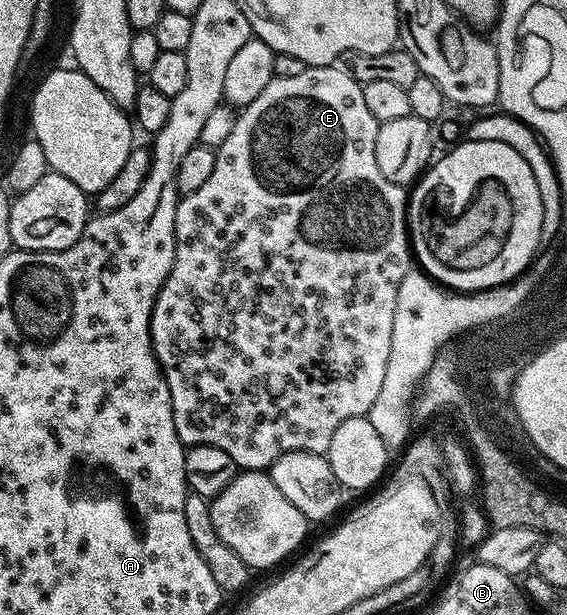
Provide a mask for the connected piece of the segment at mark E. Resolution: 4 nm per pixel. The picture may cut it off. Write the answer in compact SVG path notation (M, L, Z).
M306 66L302 74L295 78L282 78L273 76L270 86L254 98L254 102L243 105L240 117L236 125L228 132L228 137L218 144L216 161L214 162L214 174L198 186L198 190L181 195L176 206L176 253L174 254L174 266L162 286L162 290L156 296L156 305L152 311L152 348L156 351L156 357L160 368L164 372L166 382L170 386L170 402L174 410L174 430L178 430L178 438L186 446L193 444L205 444L206 446L218 446L225 454L234 458L237 469L250 472L271 469L273 462L282 458L287 452L318 452L327 453L330 446L330 438L346 418L358 418L367 416L368 411L374 408L374 398L378 398L378 390L382 390L382 382L386 375L386 362L390 362L390 334L394 334L394 306L398 303L398 286L402 286L402 278L410 271L408 256L410 260L410 233L406 223L406 188L405 185L390 182L390 178L382 175L378 170L378 158L374 158L374 142L378 138L380 124L370 114L366 107L364 89L354 77L343 67L325 66L314 68Z

